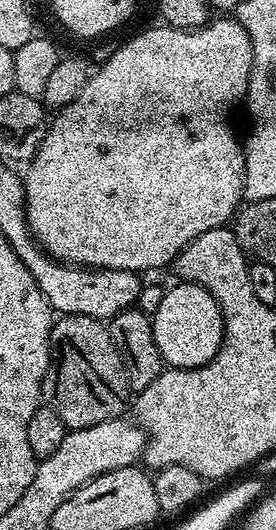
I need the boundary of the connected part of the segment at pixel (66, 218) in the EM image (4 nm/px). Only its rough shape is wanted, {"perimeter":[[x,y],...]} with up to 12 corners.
{"perimeter":[[238,19],[129,37],[23,176],[54,260],[147,274],[243,200]]}

